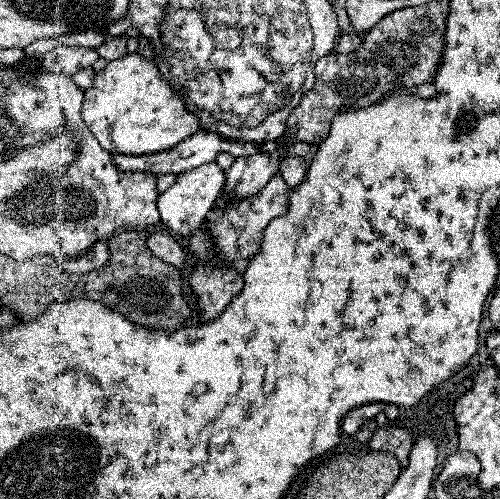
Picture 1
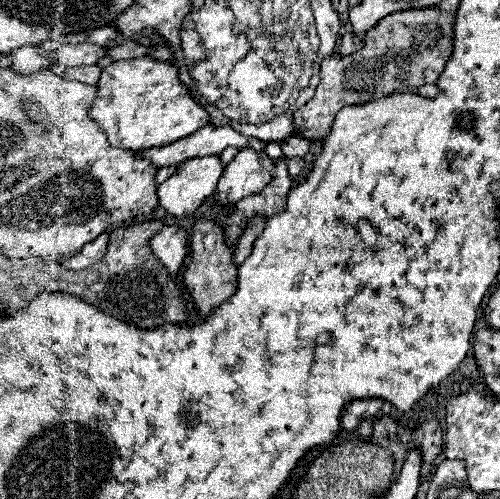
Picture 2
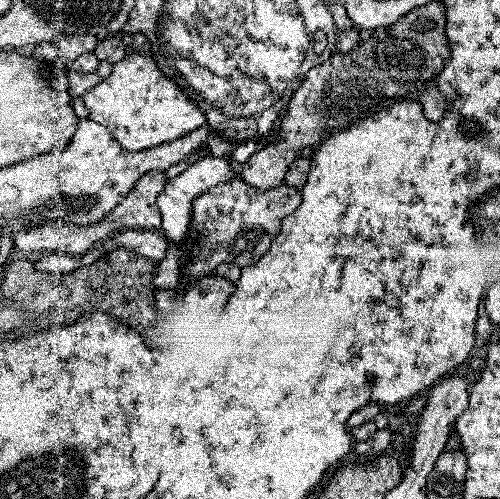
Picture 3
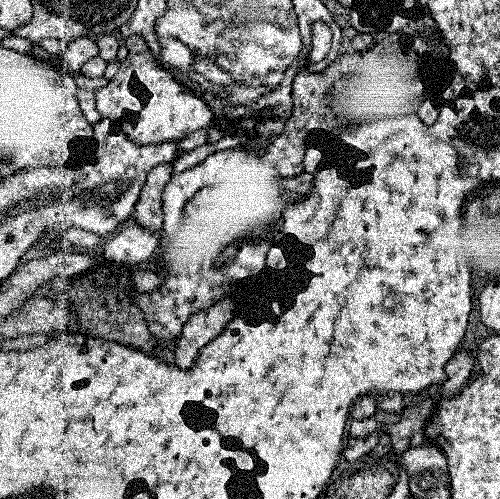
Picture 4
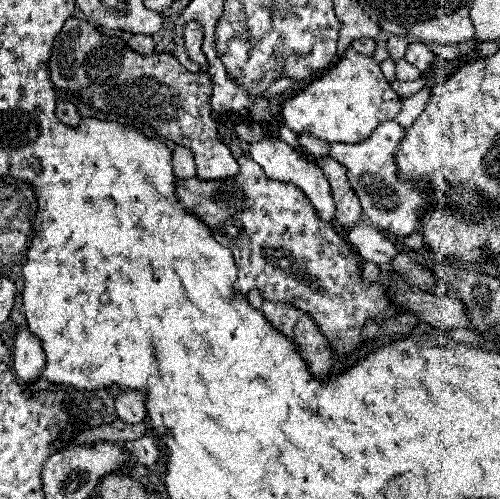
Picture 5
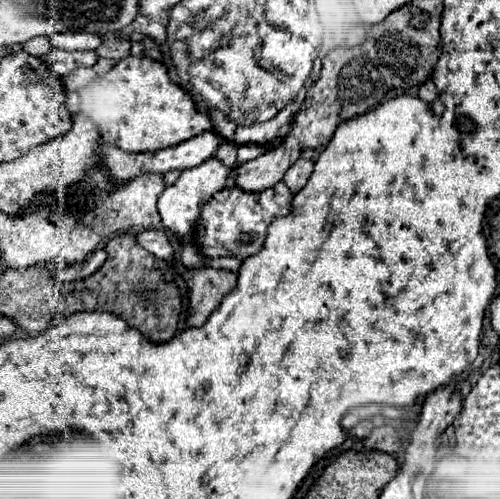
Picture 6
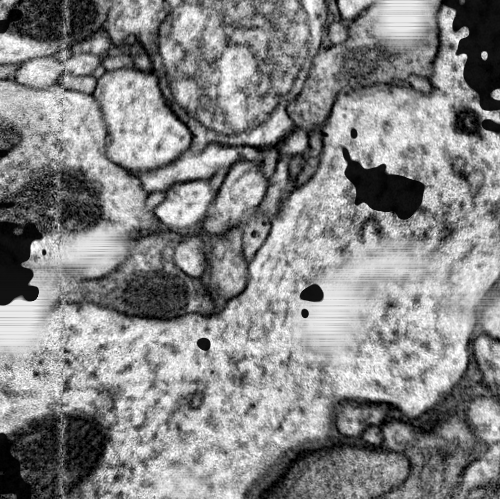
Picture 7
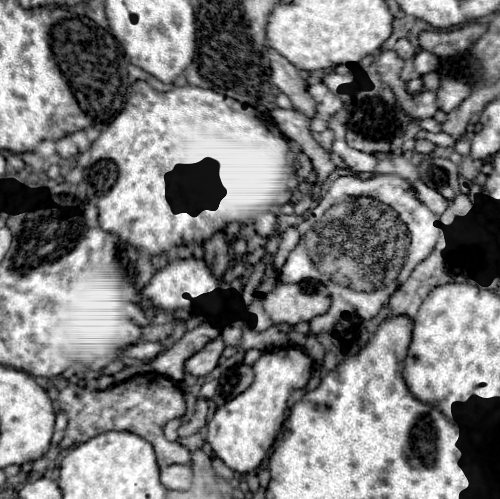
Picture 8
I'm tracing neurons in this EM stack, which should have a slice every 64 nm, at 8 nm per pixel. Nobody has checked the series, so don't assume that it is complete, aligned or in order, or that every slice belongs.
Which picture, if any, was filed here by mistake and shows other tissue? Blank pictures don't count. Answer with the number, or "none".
8

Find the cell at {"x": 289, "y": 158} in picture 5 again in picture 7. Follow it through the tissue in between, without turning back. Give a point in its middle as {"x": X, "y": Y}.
{"x": 187, "y": 203}

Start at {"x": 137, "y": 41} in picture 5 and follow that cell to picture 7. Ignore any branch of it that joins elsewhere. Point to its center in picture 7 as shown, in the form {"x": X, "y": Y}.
{"x": 338, "y": 33}

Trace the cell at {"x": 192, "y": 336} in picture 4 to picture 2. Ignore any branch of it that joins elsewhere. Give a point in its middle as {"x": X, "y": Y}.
{"x": 211, "y": 278}

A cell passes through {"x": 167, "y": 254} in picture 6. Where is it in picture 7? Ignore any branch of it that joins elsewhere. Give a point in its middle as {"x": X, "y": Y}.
{"x": 192, "y": 255}

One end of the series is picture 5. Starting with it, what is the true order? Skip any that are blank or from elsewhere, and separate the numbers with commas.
5, 4, 3, 6, 1, 2, 7

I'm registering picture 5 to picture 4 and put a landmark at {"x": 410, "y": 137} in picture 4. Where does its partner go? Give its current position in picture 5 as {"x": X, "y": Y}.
{"x": 87, "y": 137}

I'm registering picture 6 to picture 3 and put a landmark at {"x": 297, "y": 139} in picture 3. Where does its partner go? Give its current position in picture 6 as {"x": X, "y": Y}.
{"x": 303, "y": 140}

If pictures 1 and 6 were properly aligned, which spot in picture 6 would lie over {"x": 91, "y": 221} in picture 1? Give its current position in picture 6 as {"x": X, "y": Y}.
{"x": 93, "y": 223}

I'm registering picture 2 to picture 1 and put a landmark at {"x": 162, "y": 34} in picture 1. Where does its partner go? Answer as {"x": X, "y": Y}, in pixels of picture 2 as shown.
{"x": 180, "y": 32}

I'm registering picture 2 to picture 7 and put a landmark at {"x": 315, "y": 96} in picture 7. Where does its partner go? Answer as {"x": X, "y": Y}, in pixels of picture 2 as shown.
{"x": 321, "y": 104}

